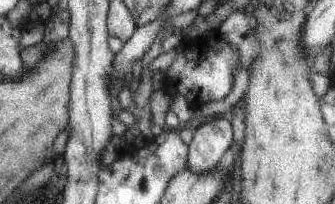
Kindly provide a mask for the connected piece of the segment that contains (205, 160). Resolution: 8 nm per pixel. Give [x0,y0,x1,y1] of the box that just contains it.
[186,118,233,172]

